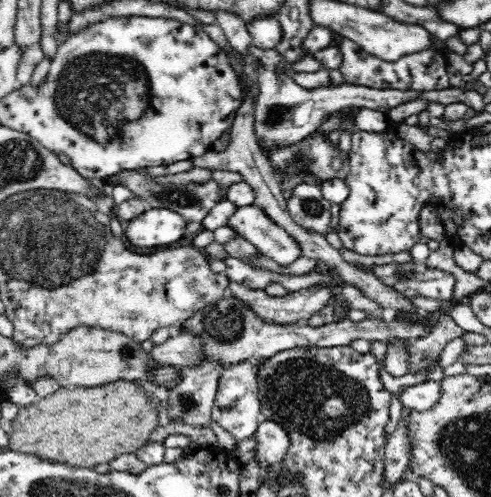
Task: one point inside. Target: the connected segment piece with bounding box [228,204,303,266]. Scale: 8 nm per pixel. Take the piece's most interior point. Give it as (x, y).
(251, 222)

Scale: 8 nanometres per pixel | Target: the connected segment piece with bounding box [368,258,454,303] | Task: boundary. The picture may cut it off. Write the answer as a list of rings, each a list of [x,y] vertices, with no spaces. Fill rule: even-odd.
[[[413,259],[404,263],[392,262],[374,265],[368,268],[376,278],[384,284],[391,286],[407,298],[434,298],[434,300],[451,303],[452,290],[454,290],[454,275],[448,274],[438,268],[432,268],[424,263],[416,263]]]

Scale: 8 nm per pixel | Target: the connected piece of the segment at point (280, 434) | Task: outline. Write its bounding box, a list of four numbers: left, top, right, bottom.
[254,419,291,470]

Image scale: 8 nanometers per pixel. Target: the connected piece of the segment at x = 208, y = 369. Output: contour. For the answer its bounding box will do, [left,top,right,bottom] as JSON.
[162,361,225,429]

